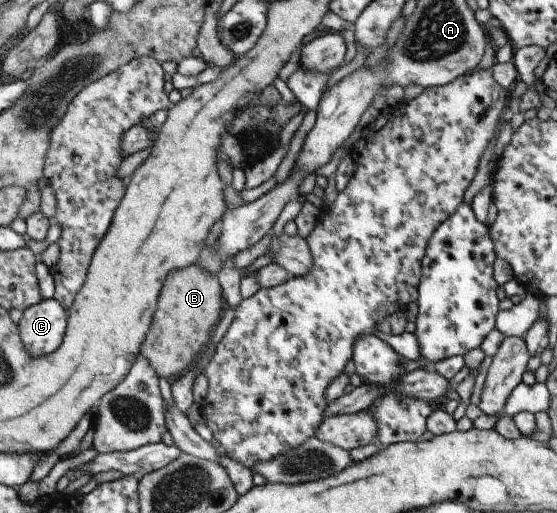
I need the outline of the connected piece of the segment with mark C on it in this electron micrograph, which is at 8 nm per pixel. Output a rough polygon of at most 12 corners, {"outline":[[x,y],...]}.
{"outline":[[53,299],[24,309],[17,324],[25,352],[53,352],[67,316]]}

